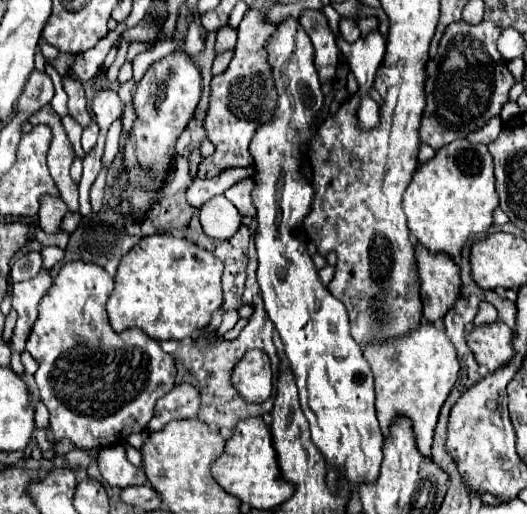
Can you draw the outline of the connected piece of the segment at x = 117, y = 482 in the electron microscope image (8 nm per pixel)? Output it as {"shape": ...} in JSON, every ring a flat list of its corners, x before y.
{"shape":[[123,444,101,448,99,456,97,456,97,462,99,462,101,476,113,488,127,488,127,486,135,486,135,484,147,484,143,468,137,468,127,460]]}

